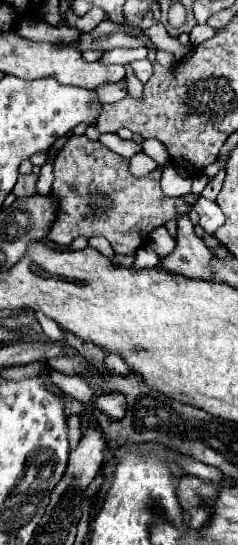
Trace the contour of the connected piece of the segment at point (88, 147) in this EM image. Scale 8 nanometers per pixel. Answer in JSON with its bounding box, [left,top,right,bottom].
[47,136,191,254]

